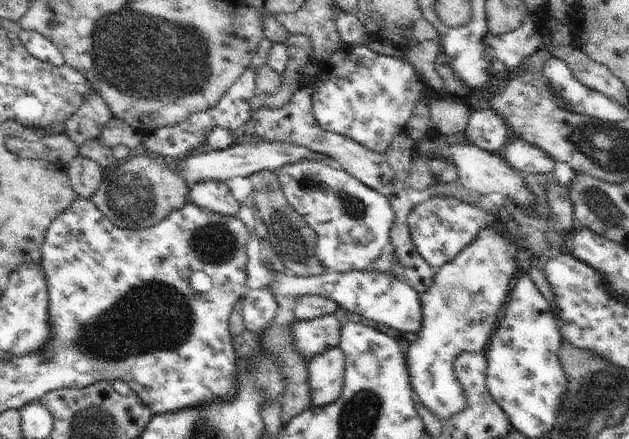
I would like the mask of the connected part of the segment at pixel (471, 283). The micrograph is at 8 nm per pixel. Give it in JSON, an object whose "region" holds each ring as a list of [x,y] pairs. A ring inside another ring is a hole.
{"region":[[[508,218],[508,226],[510,226],[509,230],[506,231],[497,231],[495,229],[495,225],[499,225],[499,222],[493,223],[493,225],[489,225],[489,227],[485,227],[485,229],[481,229],[479,233],[477,233],[477,238],[473,243],[469,243],[463,251],[453,261],[449,263],[445,263],[445,265],[440,266],[440,270],[435,274],[433,283],[431,287],[421,295],[421,311],[423,311],[423,327],[419,329],[419,333],[417,334],[417,339],[409,345],[409,351],[406,354],[406,361],[408,366],[408,372],[410,375],[410,382],[413,386],[414,393],[417,393],[419,400],[422,405],[427,407],[427,410],[430,413],[433,413],[435,417],[439,419],[451,419],[453,415],[457,415],[457,413],[463,413],[465,411],[465,407],[467,407],[467,395],[463,393],[465,389],[461,387],[461,383],[457,381],[457,376],[455,375],[455,367],[456,360],[462,353],[479,353],[486,349],[489,346],[489,341],[492,339],[492,334],[495,332],[497,328],[497,322],[500,320],[499,309],[505,303],[505,298],[507,297],[509,291],[509,283],[511,283],[511,279],[515,277],[515,273],[517,271],[516,265],[516,254],[517,254],[517,246],[521,243],[520,235],[518,234],[518,230],[514,224],[511,223],[511,220]]]}

